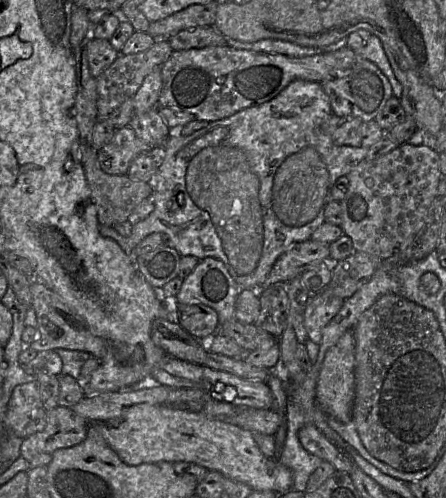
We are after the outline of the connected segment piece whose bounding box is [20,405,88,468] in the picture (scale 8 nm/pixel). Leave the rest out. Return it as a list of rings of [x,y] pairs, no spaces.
[[[58,405],[47,411],[47,425],[42,431],[23,438],[21,456],[29,462],[30,468],[47,467],[54,451],[83,442],[87,428],[84,418],[71,408]]]

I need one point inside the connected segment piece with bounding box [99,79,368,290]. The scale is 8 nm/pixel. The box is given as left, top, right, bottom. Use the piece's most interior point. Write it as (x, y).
(243, 189)

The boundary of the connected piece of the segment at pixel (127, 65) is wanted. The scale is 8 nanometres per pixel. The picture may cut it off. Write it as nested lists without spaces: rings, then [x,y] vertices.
[[[157,39],[145,51],[134,54],[119,54],[115,61],[96,78],[97,83],[97,114],[99,118],[107,118],[117,107],[127,99],[132,99],[144,78],[170,56],[173,49],[168,39]]]

